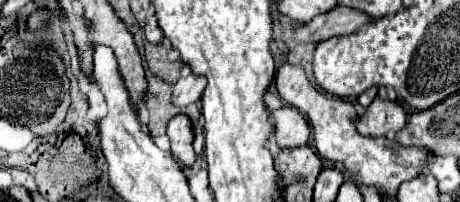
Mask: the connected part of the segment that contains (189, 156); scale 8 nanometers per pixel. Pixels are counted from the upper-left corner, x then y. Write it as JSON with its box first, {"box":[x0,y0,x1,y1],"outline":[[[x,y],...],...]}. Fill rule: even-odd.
{"box":[167,114,195,166],"outline":[[[179,114],[173,120],[169,120],[167,124],[167,136],[171,138],[171,152],[179,158],[179,162],[183,166],[193,166],[195,162],[195,150],[193,150],[193,124],[189,120],[189,116]]]}

